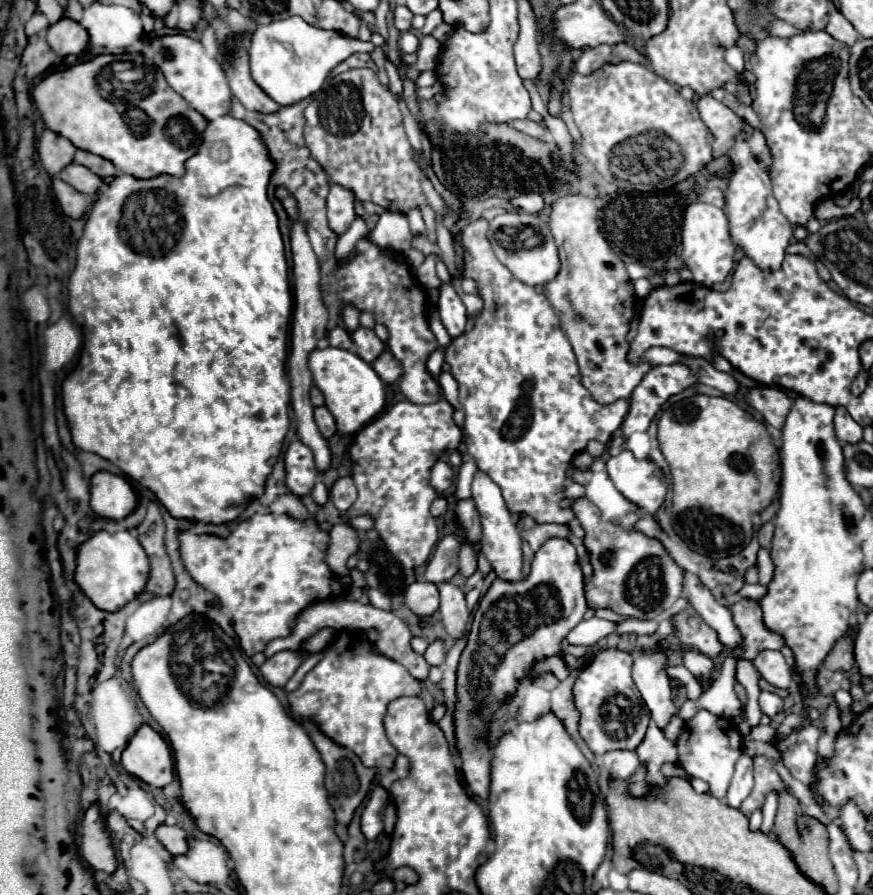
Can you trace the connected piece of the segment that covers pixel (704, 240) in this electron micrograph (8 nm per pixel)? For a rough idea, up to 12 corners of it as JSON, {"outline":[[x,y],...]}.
{"outline":[[694,202],[682,224],[682,260],[712,286],[734,268],[722,208]]}

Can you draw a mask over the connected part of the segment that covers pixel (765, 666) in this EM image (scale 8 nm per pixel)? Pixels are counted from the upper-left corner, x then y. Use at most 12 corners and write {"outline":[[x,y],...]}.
{"outline":[[766,650],[754,666],[776,688],[790,688],[790,668],[780,652]]}

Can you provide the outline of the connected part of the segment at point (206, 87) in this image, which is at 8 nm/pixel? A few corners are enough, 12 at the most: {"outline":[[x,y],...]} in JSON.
{"outline":[[184,34],[152,38],[146,60],[206,120],[230,112],[224,68]]}

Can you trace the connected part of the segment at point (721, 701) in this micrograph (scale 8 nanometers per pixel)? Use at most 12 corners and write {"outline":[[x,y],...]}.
{"outline":[[728,654],[720,678],[698,700],[686,700],[678,718],[708,710],[740,724],[746,710],[732,686],[736,656]]}

